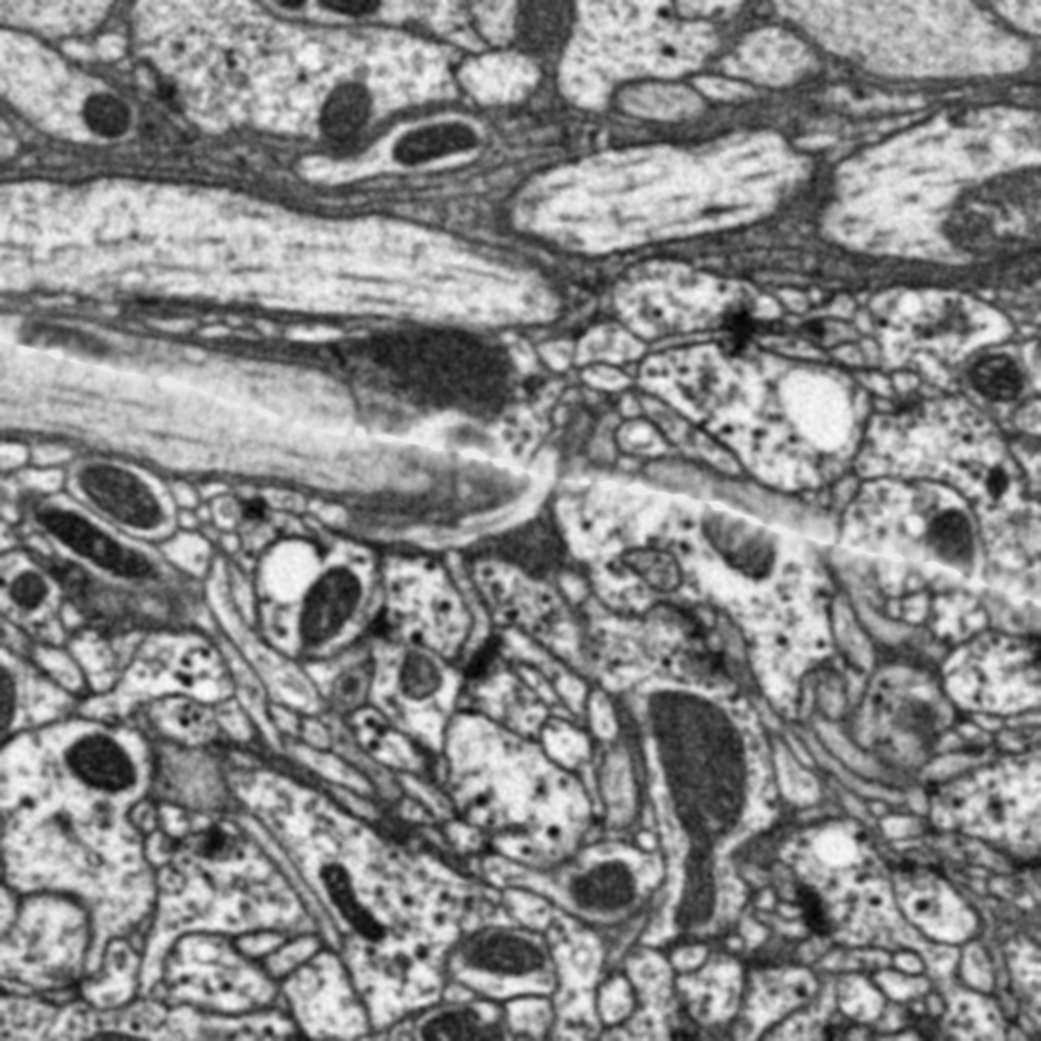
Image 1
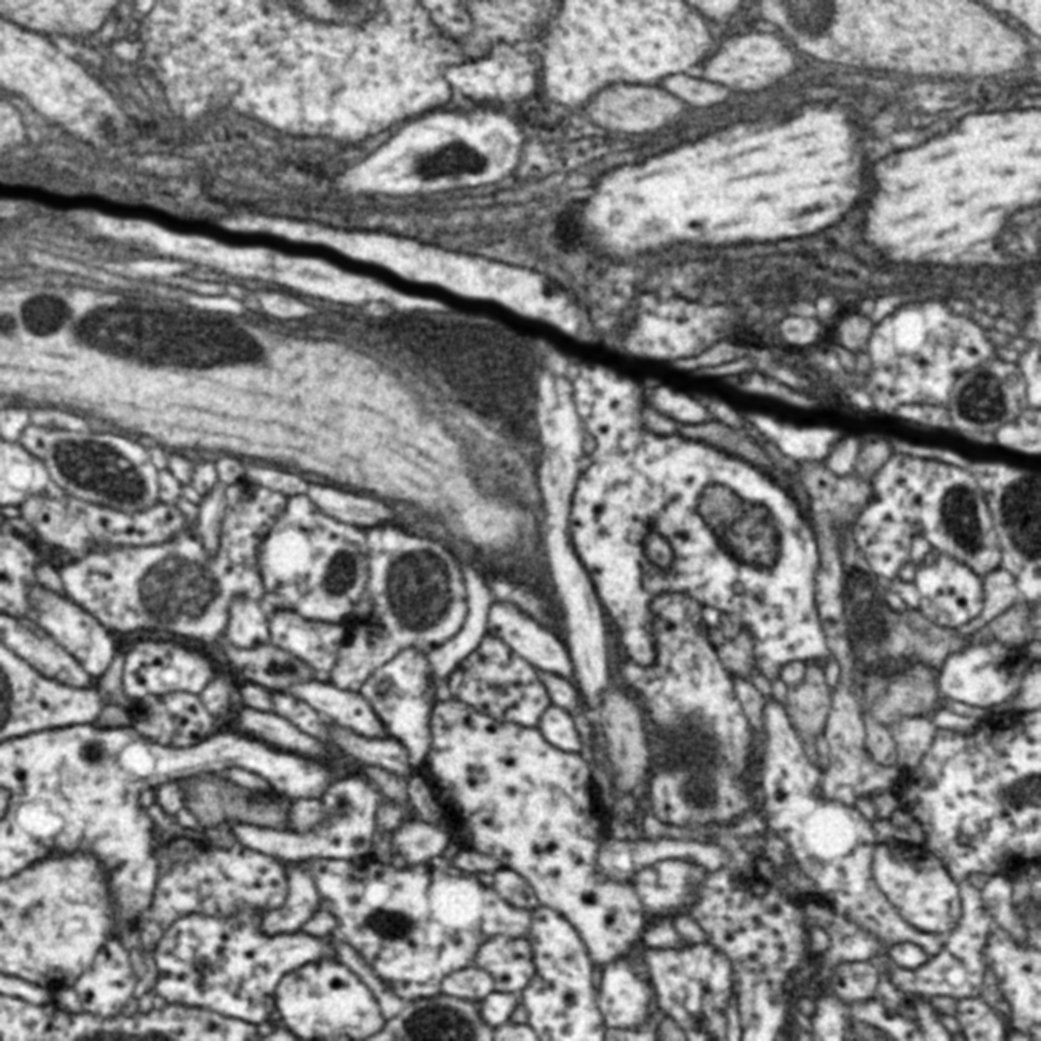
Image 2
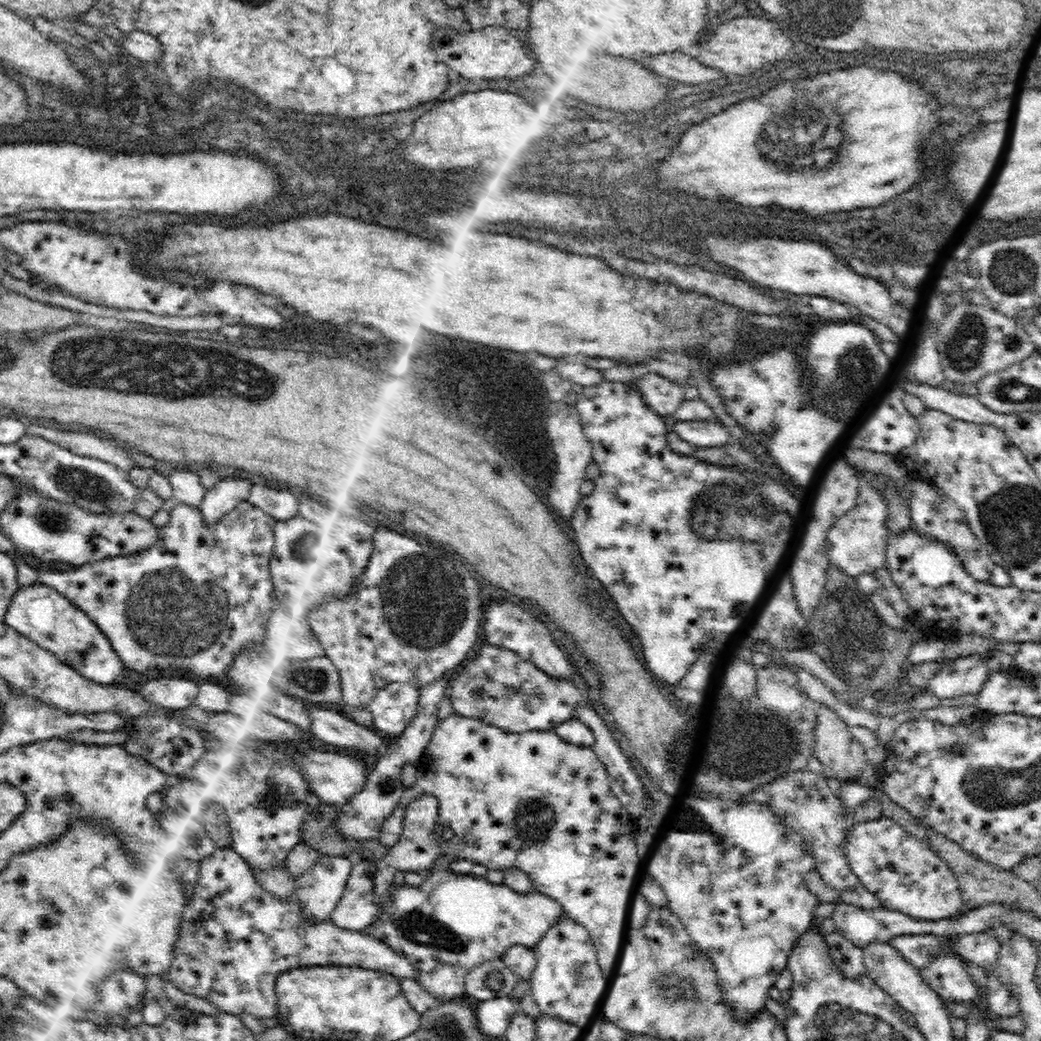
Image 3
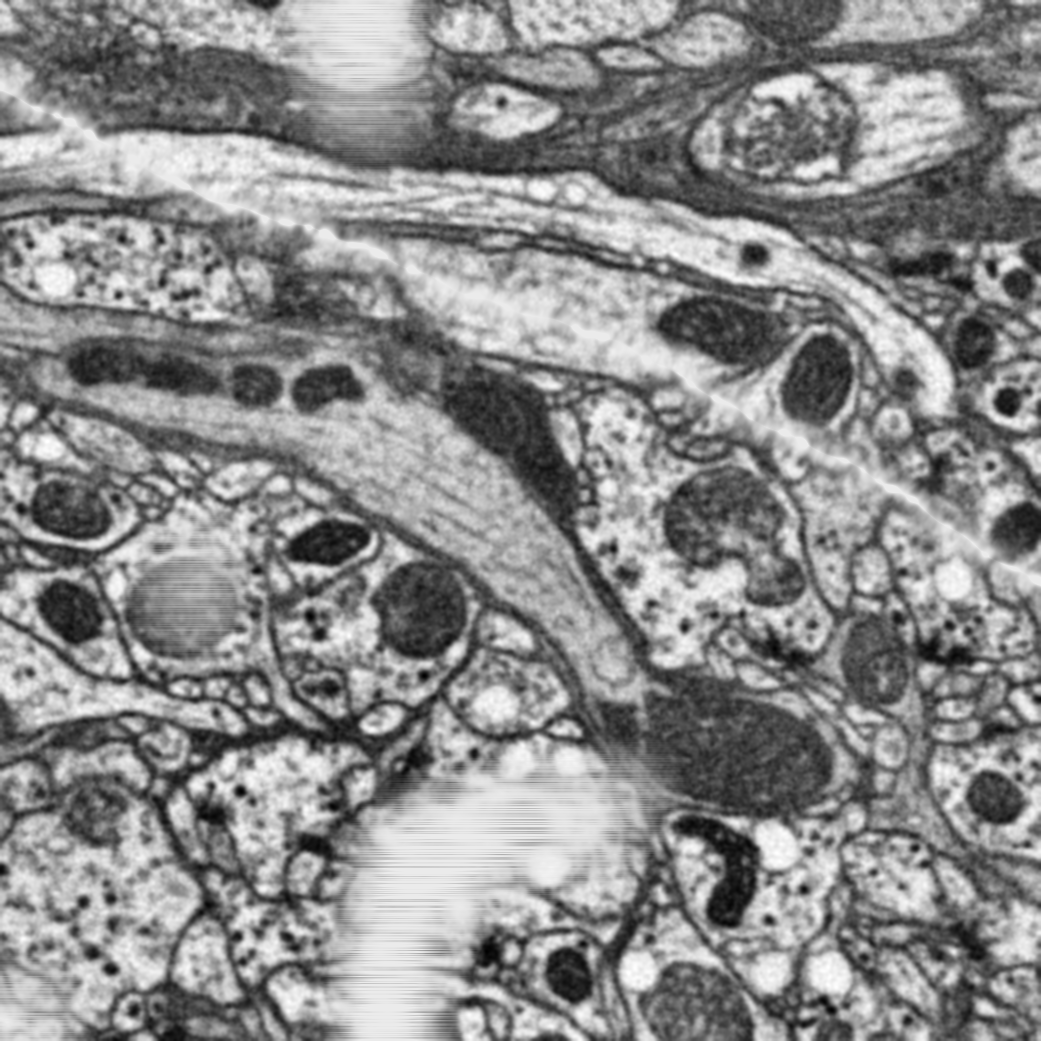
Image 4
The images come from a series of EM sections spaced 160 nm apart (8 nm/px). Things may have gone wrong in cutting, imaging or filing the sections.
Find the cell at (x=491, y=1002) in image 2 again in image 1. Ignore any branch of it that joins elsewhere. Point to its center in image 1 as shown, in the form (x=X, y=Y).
(x=531, y=1017)

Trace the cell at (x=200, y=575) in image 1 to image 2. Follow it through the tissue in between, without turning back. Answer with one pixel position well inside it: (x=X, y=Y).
(x=60, y=519)

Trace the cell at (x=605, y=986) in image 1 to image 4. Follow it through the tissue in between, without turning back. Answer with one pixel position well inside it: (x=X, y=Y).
(x=688, y=1011)

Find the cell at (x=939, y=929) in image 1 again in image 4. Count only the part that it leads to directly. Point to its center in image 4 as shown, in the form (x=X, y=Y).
(x=890, y=870)

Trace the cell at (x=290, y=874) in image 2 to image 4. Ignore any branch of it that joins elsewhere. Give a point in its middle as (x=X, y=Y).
(x=335, y=879)

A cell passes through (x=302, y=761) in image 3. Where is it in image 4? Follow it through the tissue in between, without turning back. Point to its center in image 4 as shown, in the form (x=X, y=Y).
(x=360, y=786)

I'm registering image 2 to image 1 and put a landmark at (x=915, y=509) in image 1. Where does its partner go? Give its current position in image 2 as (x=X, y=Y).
(x=930, y=490)

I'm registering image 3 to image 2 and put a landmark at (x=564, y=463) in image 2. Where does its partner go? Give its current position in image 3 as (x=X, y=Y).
(x=570, y=482)

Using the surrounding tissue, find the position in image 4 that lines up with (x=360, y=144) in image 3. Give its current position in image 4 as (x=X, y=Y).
(x=353, y=132)

